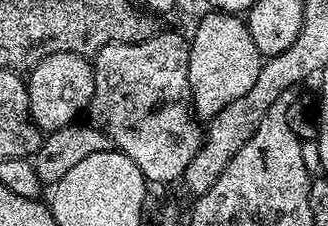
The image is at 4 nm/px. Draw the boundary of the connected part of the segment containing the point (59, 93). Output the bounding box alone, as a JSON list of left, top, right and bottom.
[25,52,94,132]

